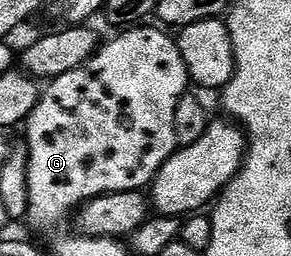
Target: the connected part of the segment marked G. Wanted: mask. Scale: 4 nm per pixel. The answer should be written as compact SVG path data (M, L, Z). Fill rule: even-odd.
M129 27L115 34L113 41L105 40L96 54L82 67L74 71L66 71L58 79L47 82L46 88L40 94L40 102L34 107L34 111L28 117L28 186L30 187L30 207L27 220L33 221L40 229L48 229L59 221L64 221L73 216L85 201L92 201L101 197L104 193L117 193L118 191L147 190L161 167L172 157L178 146L174 135L174 111L178 111L178 103L189 92L190 82L186 63L182 63L182 51L178 51L176 37L163 28L148 29L149 27Z

